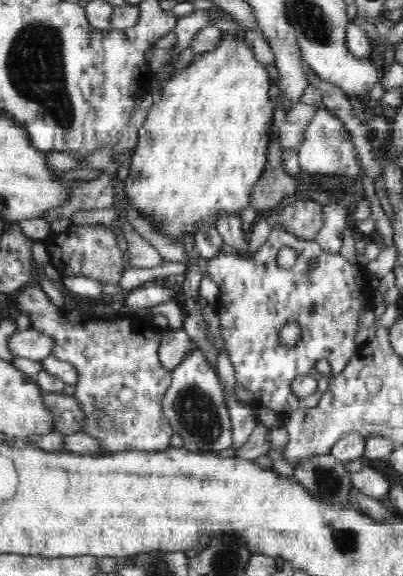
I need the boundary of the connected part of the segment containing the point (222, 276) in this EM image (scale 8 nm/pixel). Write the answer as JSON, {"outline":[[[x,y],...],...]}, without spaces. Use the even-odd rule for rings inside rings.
{"outline":[[[274,225],[267,241],[257,249],[252,258],[237,258],[234,254],[218,253],[205,264],[204,275],[219,286],[216,310],[224,351],[235,370],[236,385],[248,389],[248,392],[252,394],[251,406],[266,407],[278,413],[315,407],[327,391],[330,377],[341,373],[351,361],[351,357],[358,351],[359,345],[355,342],[355,337],[361,329],[361,323],[359,323],[361,313],[365,306],[373,307],[374,290],[369,288],[365,270],[359,266],[353,266],[339,253],[327,253],[315,240],[299,240],[293,234]],[[285,245],[295,249],[298,256],[290,269],[281,268],[277,264],[277,253]],[[287,323],[300,325],[301,338],[295,345],[283,345],[279,340],[279,333]],[[319,361],[329,363],[329,373],[317,371]],[[297,375],[309,375],[317,380],[317,389],[314,394],[304,398],[293,395],[291,383]]]}

